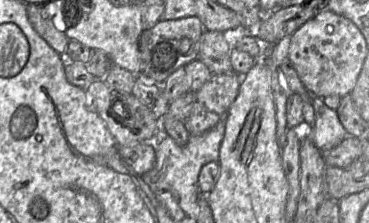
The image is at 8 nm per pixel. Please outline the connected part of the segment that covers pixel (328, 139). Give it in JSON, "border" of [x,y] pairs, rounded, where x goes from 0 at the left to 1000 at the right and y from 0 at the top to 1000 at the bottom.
{"border":[[[846,430],[846,471],[856,520],[851,565],[840,570],[824,547],[797,578],[813,614],[816,646],[824,614],[837,614],[870,677],[886,677],[957,614],[924,556],[913,498],[889,484],[875,439]]]}

